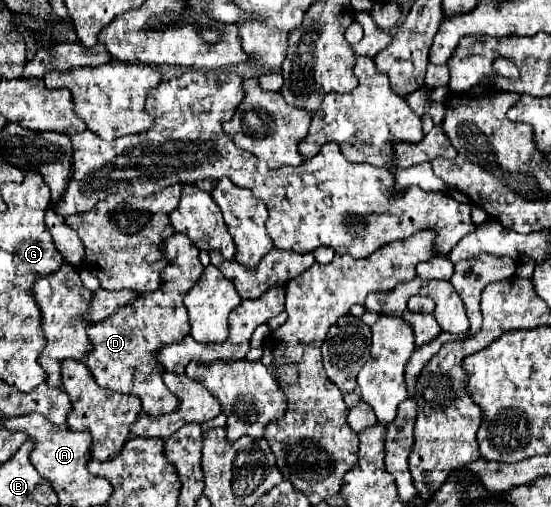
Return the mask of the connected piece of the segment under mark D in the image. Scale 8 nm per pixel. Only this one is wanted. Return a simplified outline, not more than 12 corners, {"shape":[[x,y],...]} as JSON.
{"shape":[[184,233],[160,245],[162,285],[90,323],[96,383],[148,415],[178,399],[154,359],[190,333],[182,295],[204,271]]}

